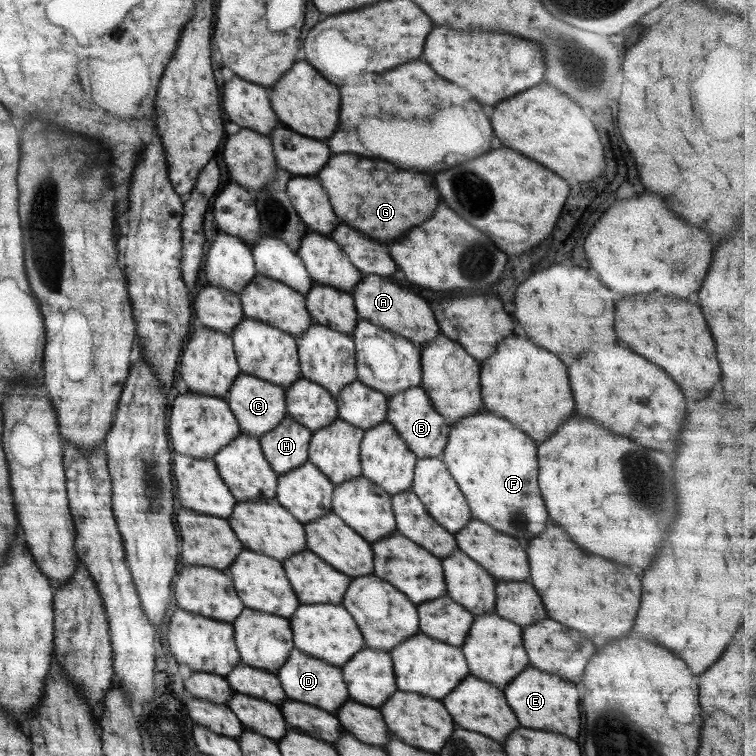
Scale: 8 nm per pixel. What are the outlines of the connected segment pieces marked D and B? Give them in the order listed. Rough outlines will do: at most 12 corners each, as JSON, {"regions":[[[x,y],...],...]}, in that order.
{"regions":[[[295,648],[277,678],[289,700],[335,714],[341,670]],[[419,386],[388,397],[389,423],[417,459],[443,452],[450,425]]]}

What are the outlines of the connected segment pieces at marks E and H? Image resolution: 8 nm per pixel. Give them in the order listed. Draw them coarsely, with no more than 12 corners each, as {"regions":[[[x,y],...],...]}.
{"regions":[[[527,668],[503,690],[523,728],[579,736],[579,692]],[[286,416],[258,438],[276,475],[307,462],[312,432]]]}

